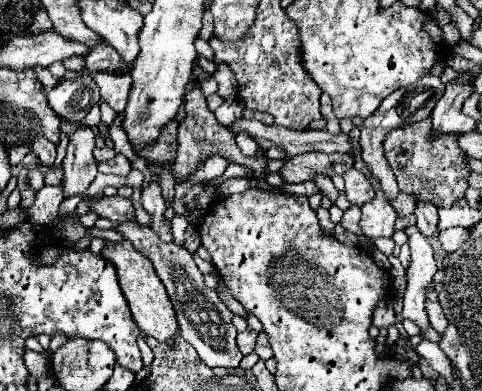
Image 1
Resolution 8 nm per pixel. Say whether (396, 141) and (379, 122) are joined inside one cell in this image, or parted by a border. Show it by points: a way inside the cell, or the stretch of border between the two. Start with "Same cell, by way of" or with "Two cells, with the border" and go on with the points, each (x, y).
Two cells, with the border (401, 192), (393, 169), (390, 167), (385, 156), (385, 138), (394, 129), (431, 118)

